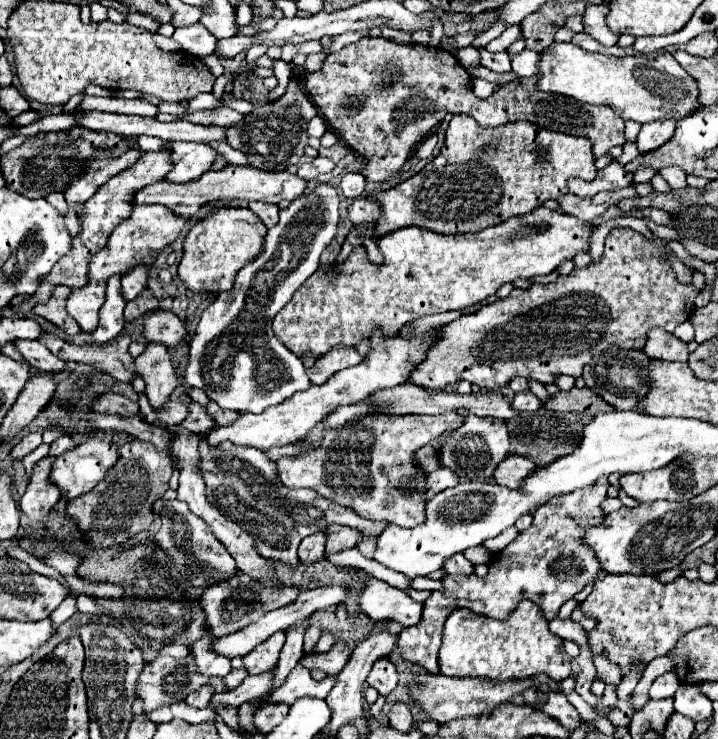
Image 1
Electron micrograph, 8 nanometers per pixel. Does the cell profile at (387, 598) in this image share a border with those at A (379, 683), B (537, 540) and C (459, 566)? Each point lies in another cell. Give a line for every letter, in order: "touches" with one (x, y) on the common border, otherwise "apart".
A: apart
B: touches (420, 618)
C: apart

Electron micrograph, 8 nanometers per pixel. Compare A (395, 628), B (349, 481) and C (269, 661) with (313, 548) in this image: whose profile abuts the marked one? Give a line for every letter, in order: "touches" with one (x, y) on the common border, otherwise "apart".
A: apart
B: apart
C: apart

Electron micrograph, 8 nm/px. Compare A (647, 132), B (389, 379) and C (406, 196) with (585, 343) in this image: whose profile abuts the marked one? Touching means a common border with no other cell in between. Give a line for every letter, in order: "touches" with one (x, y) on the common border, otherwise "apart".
A: apart
B: touches (424, 355)
C: apart

